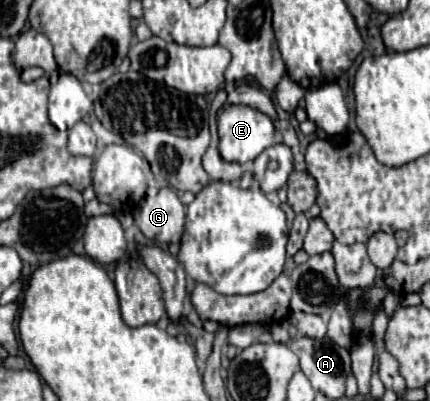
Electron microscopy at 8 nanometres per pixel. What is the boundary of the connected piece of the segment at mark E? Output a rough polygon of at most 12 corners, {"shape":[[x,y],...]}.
{"shape":[[226,105],[220,155],[248,163],[278,141],[268,115]]}

